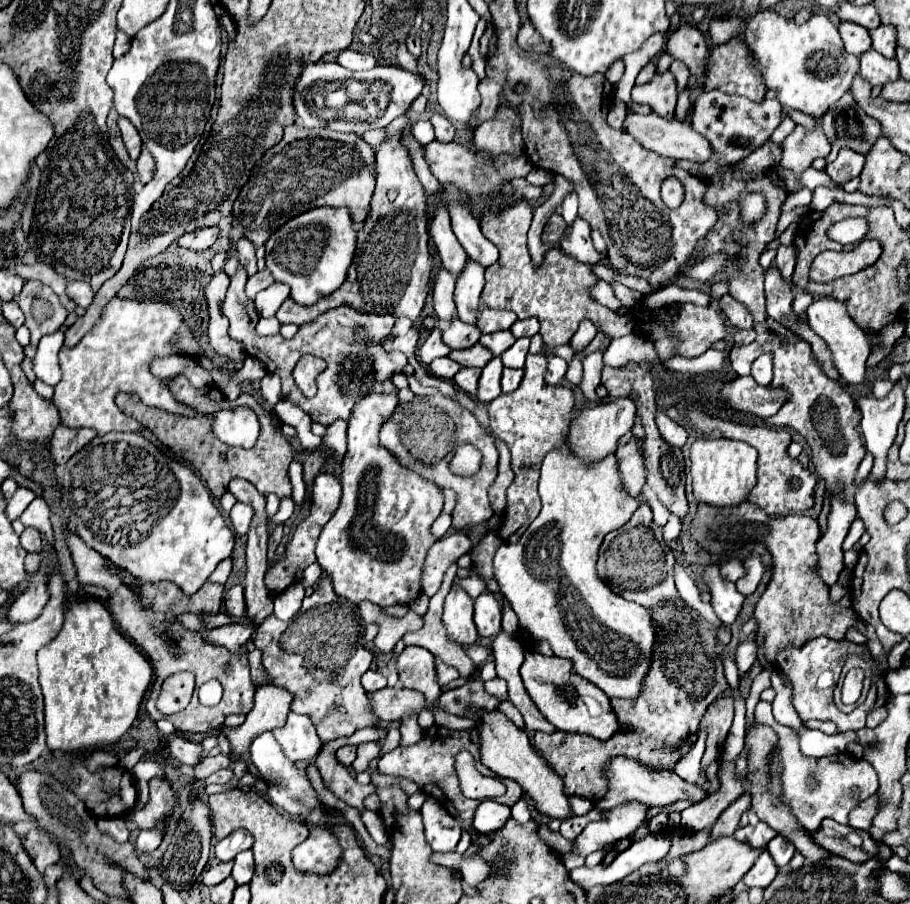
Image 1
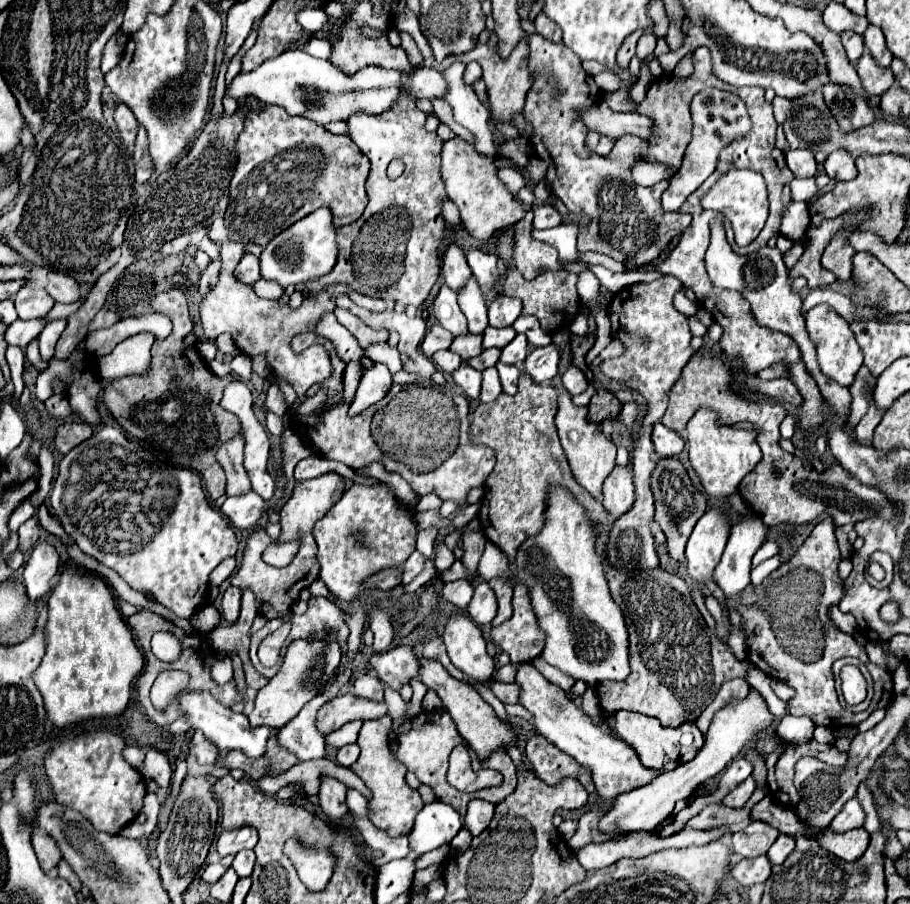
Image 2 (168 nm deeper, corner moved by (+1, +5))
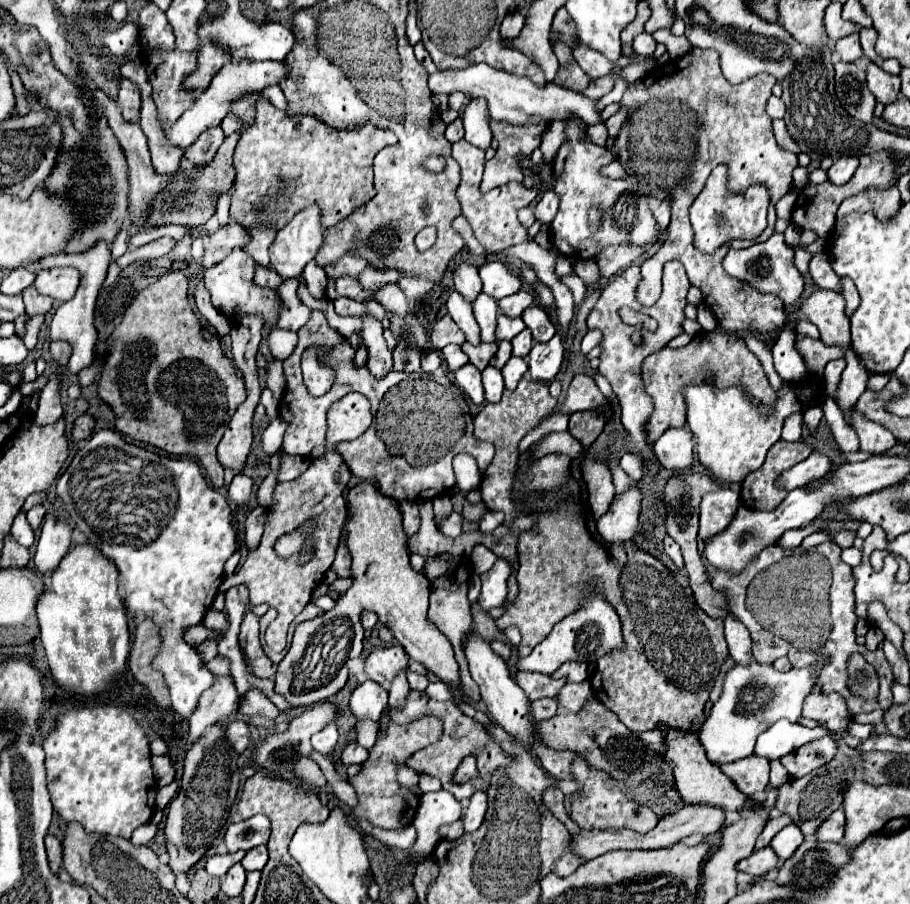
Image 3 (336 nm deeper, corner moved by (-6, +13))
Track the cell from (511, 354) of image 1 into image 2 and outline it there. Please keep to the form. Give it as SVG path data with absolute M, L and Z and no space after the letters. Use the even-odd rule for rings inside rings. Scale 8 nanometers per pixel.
M517 334L513 342L509 342L501 352L503 364L521 364L527 356L527 338L525 334Z

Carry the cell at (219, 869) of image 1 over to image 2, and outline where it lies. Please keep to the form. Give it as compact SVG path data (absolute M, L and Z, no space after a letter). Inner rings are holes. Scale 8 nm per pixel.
M227 856L227 858L221 858L221 860L215 862L215 864L209 864L209 866L203 870L201 878L203 878L205 882L209 882L209 884L217 882L217 878L219 878L221 874L225 874L225 870L231 866L231 862L233 862L233 856Z

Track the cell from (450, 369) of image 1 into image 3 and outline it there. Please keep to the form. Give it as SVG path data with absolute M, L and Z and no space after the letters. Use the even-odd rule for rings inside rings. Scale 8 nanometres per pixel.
M448 344L446 348L442 348L442 356L446 360L448 370L452 370L452 372L456 372L464 364L468 364L468 356L462 352L462 348L458 344Z

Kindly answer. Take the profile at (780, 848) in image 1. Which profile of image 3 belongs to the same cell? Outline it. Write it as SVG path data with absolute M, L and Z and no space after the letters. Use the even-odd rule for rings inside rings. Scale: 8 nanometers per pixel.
M790 824L784 830L780 830L780 834L776 838L772 838L770 846L778 854L780 860L786 860L796 852L796 846L800 846L802 840L804 840L802 830L798 830L796 824Z

